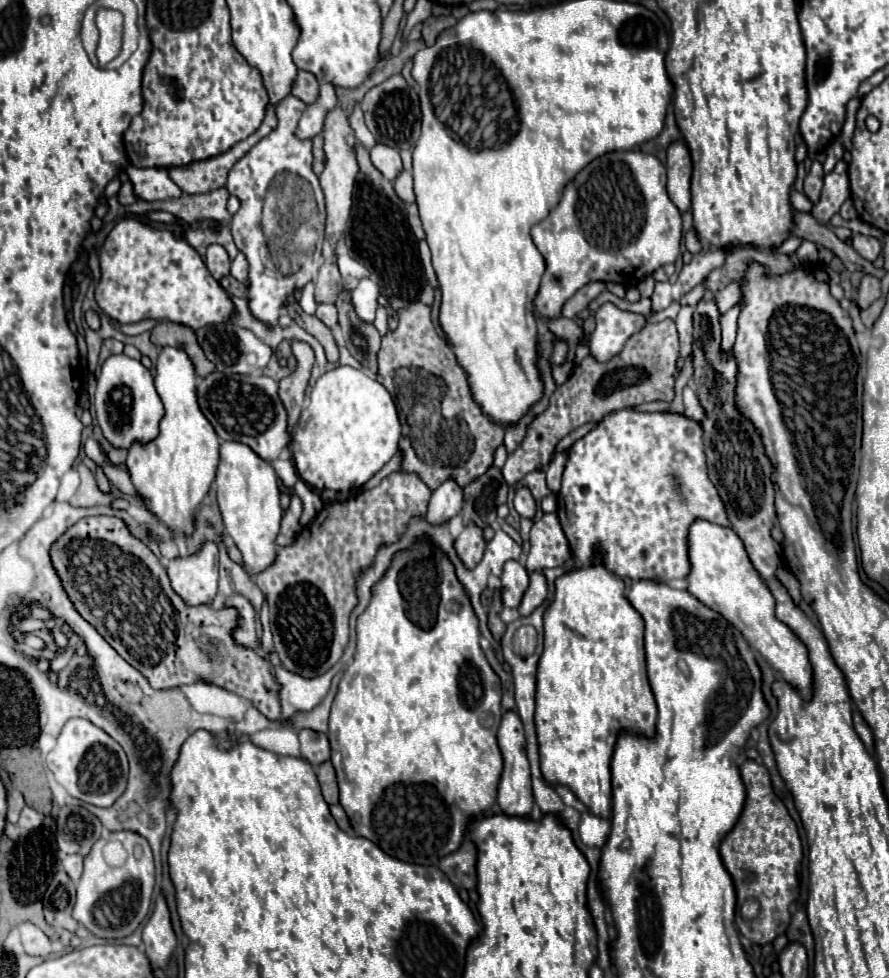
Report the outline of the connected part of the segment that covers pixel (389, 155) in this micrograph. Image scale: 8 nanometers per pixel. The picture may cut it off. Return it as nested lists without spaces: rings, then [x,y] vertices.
[[[378,143],[374,149],[370,149],[370,157],[372,157],[372,163],[376,165],[376,169],[390,181],[394,181],[398,177],[398,173],[402,171],[402,163],[398,169],[398,157],[400,157],[398,151],[388,145]]]

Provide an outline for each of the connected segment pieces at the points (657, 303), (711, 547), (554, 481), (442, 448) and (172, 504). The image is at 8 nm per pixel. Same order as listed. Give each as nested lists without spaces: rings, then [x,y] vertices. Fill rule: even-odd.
[[[656,283],[650,301],[652,301],[652,313],[666,309],[672,303],[672,285],[670,283]]]
[[[698,519],[690,527],[688,547],[692,565],[688,575],[688,591],[706,607],[724,615],[724,619],[728,619],[744,635],[750,647],[754,647],[804,701],[812,699],[812,665],[808,659],[808,649],[788,625],[776,619],[774,595],[748,559],[740,537],[730,527]]]
[[[566,451],[558,453],[558,455],[550,461],[548,471],[546,471],[546,483],[548,483],[548,489],[550,489],[554,495],[560,491],[560,481],[562,481],[564,463],[566,463]]]
[[[416,301],[416,303],[410,303],[406,309],[402,309],[402,311],[398,313],[398,327],[392,329],[392,331],[388,329],[388,333],[382,335],[382,345],[380,345],[380,351],[378,351],[376,357],[378,357],[378,377],[376,377],[376,379],[390,391],[390,395],[394,397],[394,401],[400,403],[400,419],[402,419],[402,427],[404,427],[404,429],[402,429],[402,439],[400,439],[400,449],[404,451],[402,471],[410,471],[410,473],[420,475],[420,479],[422,479],[430,489],[436,489],[436,487],[438,487],[440,483],[444,483],[448,477],[452,477],[460,487],[464,487],[464,485],[468,485],[472,479],[476,479],[476,477],[480,477],[482,473],[486,473],[486,469],[494,463],[494,451],[496,451],[496,447],[498,447],[498,445],[502,443],[502,439],[504,439],[504,425],[500,425],[500,423],[492,421],[488,415],[484,415],[482,407],[472,399],[472,391],[470,391],[468,377],[466,377],[464,369],[456,363],[454,351],[450,349],[448,341],[442,339],[442,337],[438,337],[434,325],[432,325],[430,307],[424,305],[424,303],[420,303],[420,301]]]
[[[162,347],[158,355],[158,363],[156,363],[156,375],[154,375],[156,391],[164,403],[164,417],[160,419],[160,425],[158,425],[160,433],[152,443],[132,443],[132,447],[128,449],[128,459],[126,459],[132,483],[136,491],[144,497],[146,507],[170,529],[178,533],[186,533],[186,535],[192,533],[194,511],[198,509],[198,505],[202,503],[202,499],[206,497],[214,481],[216,465],[218,465],[218,445],[220,445],[214,427],[208,423],[208,419],[200,411],[200,405],[196,399],[196,383],[198,383],[198,375],[186,351],[180,347]]]

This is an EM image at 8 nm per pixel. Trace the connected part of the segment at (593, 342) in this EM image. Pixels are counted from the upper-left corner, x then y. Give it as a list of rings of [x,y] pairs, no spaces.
[[[604,303],[596,311],[596,329],[588,337],[590,355],[600,363],[612,359],[622,351],[628,337],[642,329],[642,325],[646,325],[646,317],[640,313],[620,311],[612,303]]]

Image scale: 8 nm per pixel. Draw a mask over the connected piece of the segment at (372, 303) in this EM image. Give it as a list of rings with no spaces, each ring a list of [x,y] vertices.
[[[362,279],[358,287],[352,291],[352,301],[354,301],[356,313],[360,315],[360,319],[368,323],[374,321],[374,313],[378,307],[378,295],[380,295],[380,289],[372,279]]]

